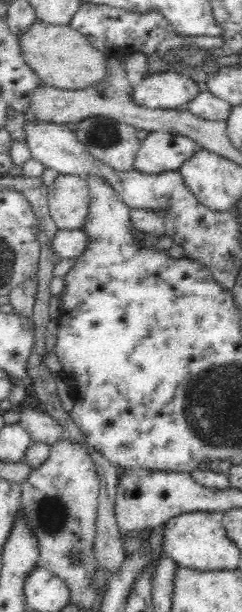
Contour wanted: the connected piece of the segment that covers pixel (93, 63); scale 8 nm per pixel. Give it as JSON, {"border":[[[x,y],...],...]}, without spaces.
{"border":[[[37,17],[17,38],[23,60],[44,84],[60,90],[82,90],[100,83],[105,74],[108,56],[96,51],[69,24],[48,24]]]}

